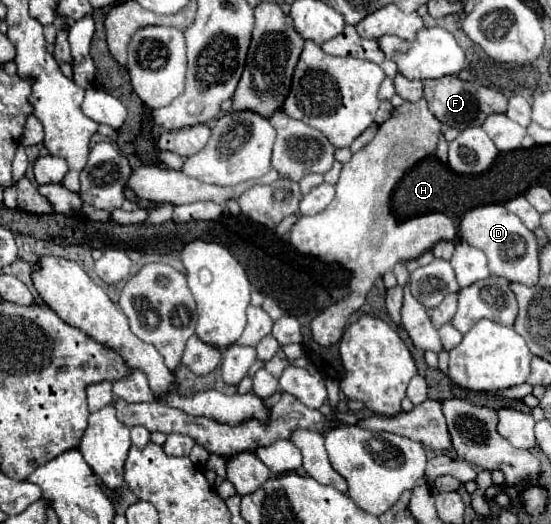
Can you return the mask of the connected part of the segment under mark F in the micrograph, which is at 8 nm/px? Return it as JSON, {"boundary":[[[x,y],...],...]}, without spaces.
{"boundary":[[[455,75],[423,81],[423,87],[425,87],[425,99],[429,103],[429,111],[441,123],[445,123],[457,131],[463,131],[463,129],[473,127],[473,125],[481,125],[485,121],[485,117],[489,117],[493,113],[505,113],[505,109],[507,109],[507,97],[501,91],[463,81]]]}

